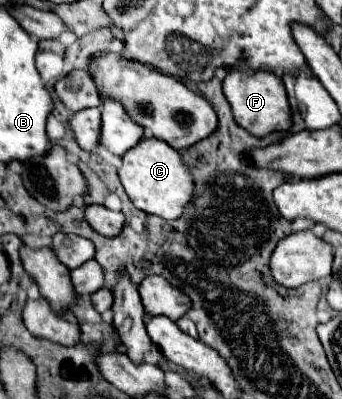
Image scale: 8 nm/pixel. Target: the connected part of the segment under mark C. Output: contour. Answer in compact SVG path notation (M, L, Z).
M144 135L128 153L122 155L122 167L118 169L118 175L134 207L160 215L162 219L180 217L182 207L192 197L194 179L188 167L182 163L180 153L152 135Z

